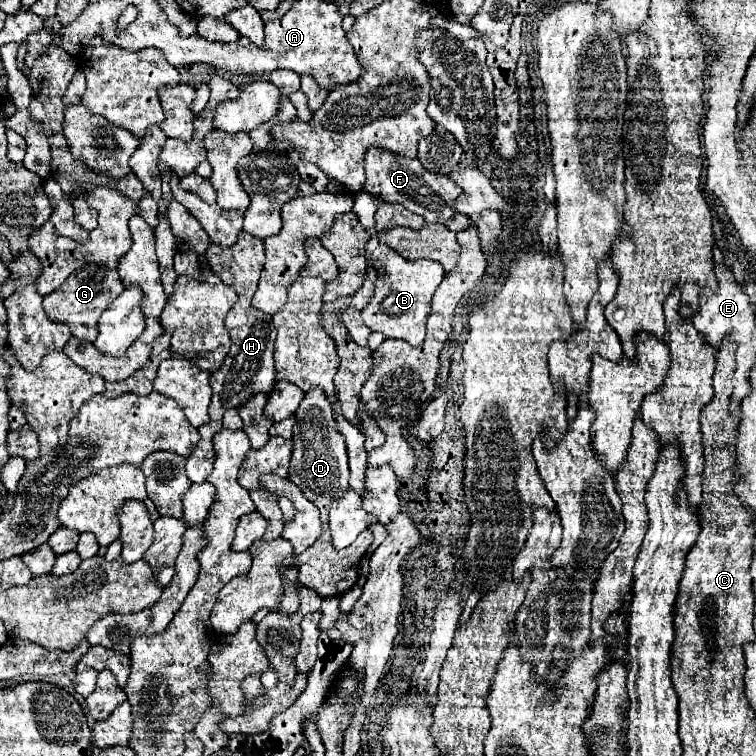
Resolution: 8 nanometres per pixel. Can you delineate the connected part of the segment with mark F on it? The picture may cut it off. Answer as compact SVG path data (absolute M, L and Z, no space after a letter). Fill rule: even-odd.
M369 148L365 156L365 172L365 192L369 192L375 198L379 196L381 200L391 204L403 204L409 212L423 216L425 222L447 222L455 214L453 202L459 194L459 186L449 176L427 172L419 158L403 158L383 148Z

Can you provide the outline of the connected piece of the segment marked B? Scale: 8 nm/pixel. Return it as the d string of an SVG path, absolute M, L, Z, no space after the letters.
M377 232L371 234L365 248L367 262L377 270L377 282L371 302L361 310L363 322L387 338L407 340L411 346L421 346L425 340L425 320L431 312L431 296L441 284L445 270L435 260L405 260L387 244L381 244Z

